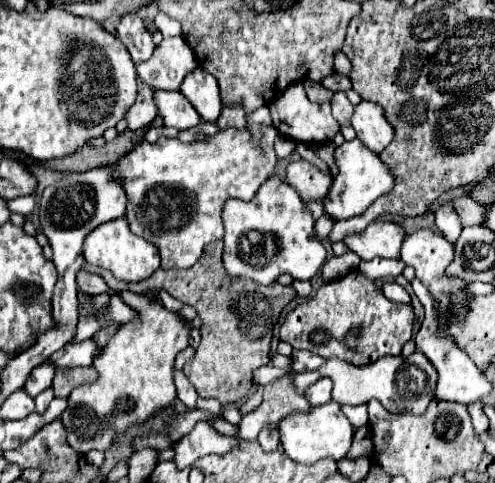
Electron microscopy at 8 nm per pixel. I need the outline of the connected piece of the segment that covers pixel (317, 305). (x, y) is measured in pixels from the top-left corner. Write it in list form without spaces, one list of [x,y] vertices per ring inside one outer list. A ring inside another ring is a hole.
[[[350,271],[348,275],[322,283],[322,287],[314,293],[312,299],[296,305],[280,325],[280,341],[290,343],[294,349],[308,349],[324,359],[338,357],[342,361],[348,361],[352,365],[368,365],[372,361],[378,361],[384,355],[400,355],[402,345],[412,337],[412,325],[414,325],[414,311],[412,305],[402,305],[386,299],[384,291],[376,281],[364,277],[360,271]]]

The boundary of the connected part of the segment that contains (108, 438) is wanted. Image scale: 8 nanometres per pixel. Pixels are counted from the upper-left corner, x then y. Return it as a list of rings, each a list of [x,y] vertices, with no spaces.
[[[120,291],[118,293],[122,301],[126,301],[128,307],[136,311],[136,319],[120,325],[116,335],[96,353],[94,357],[94,369],[98,371],[98,379],[90,385],[80,385],[68,395],[68,407],[62,413],[60,421],[66,427],[66,437],[68,445],[76,449],[78,453],[88,453],[90,449],[100,449],[106,451],[112,445],[112,439],[124,431],[126,427],[134,423],[144,423],[150,417],[154,417],[164,405],[170,405],[172,399],[176,397],[176,387],[174,387],[174,359],[176,355],[188,345],[188,335],[190,327],[188,323],[176,313],[168,311],[160,301],[154,301],[146,295],[132,293],[132,291]]]

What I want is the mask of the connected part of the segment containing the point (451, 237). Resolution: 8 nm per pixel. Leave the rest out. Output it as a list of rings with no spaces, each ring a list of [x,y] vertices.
[[[452,201],[440,203],[440,207],[434,211],[434,215],[436,215],[436,227],[438,227],[438,231],[446,237],[446,241],[456,243],[458,237],[460,237],[462,225],[460,225],[460,219],[458,219],[456,211],[452,209]]]

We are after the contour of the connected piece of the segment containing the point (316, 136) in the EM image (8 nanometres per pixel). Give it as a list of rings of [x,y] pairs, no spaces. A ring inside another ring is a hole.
[[[296,83],[296,85],[288,85],[288,89],[282,91],[280,97],[276,97],[274,101],[268,103],[268,109],[272,113],[274,119],[274,127],[280,135],[292,137],[296,141],[304,141],[310,145],[320,145],[326,141],[332,141],[332,137],[338,133],[340,125],[338,121],[332,117],[330,111],[330,103],[312,103],[306,97],[304,91],[304,83]]]

